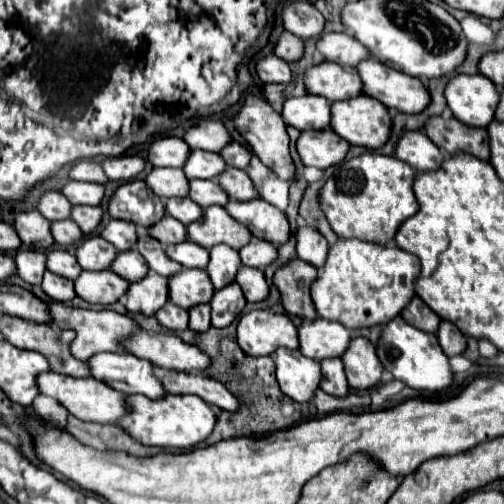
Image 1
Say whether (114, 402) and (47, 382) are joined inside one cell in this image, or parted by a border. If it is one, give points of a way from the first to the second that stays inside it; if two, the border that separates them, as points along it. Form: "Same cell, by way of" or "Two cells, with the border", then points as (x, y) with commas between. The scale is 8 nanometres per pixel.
Same cell, by way of (60, 392)

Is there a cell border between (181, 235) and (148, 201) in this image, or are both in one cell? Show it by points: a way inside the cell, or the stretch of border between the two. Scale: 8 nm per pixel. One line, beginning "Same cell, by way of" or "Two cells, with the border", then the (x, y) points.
Two cells, with the border (147, 230), (151, 227), (154, 227), (157, 223), (159, 223), (159, 221), (161, 221), (161, 219), (163, 219), (163, 217), (166, 214)

